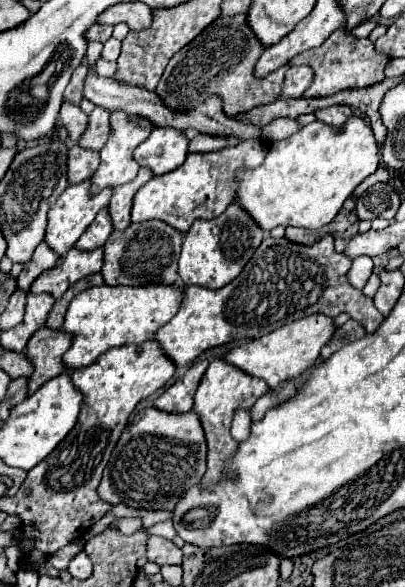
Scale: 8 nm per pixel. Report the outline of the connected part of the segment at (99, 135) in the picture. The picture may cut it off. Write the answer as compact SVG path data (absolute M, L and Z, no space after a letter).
M96 107L90 113L90 123L86 133L80 139L80 147L90 147L90 149L102 149L106 145L106 139L112 135L110 127L110 111L104 107Z

